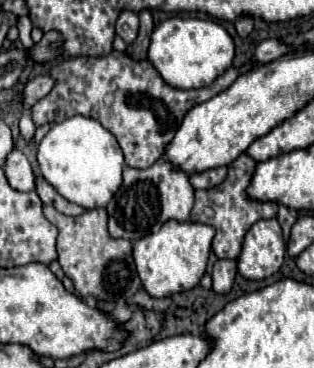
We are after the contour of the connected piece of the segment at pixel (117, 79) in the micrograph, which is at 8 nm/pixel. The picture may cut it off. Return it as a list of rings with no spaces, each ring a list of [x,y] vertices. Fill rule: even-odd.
[[[111,52],[105,58],[89,58],[89,56],[79,56],[73,60],[63,60],[57,66],[53,66],[51,74],[55,78],[55,86],[53,90],[39,102],[35,102],[33,106],[33,122],[35,126],[47,124],[47,122],[63,122],[65,118],[83,114],[89,118],[99,120],[119,142],[123,154],[125,154],[125,164],[131,168],[149,168],[153,162],[157,162],[163,156],[163,148],[167,142],[171,142],[177,126],[181,124],[181,118],[197,104],[197,98],[203,96],[203,100],[213,98],[215,94],[223,92],[225,88],[229,88],[241,74],[257,68],[257,62],[247,62],[241,68],[229,68],[225,74],[221,74],[221,78],[217,78],[217,82],[213,82],[207,88],[199,88],[199,90],[179,90],[169,86],[159,74],[157,70],[151,66],[149,60],[133,60],[129,58],[129,54],[121,54],[121,52]],[[105,94],[113,94],[115,102],[111,106],[105,106],[103,98]]]

